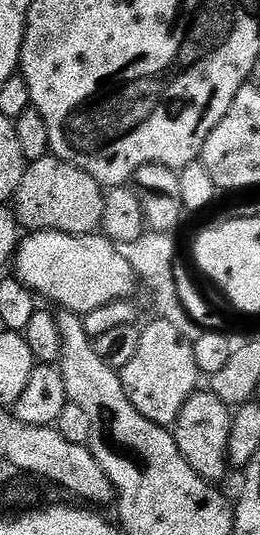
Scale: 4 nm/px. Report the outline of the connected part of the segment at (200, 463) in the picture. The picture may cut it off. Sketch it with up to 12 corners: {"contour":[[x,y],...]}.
{"contour":[[207,388],[185,400],[173,433],[199,478],[222,483],[232,407]]}

